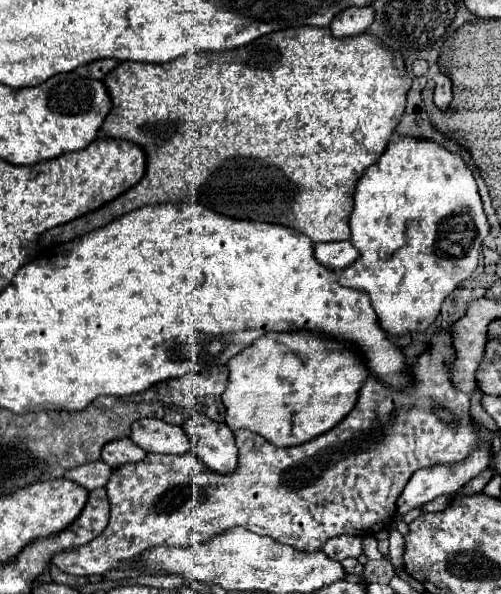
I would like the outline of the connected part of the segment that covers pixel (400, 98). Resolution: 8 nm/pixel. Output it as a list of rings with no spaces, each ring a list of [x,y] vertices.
[[[300,26],[300,28],[288,28],[280,32],[266,34],[246,46],[228,50],[228,52],[188,52],[168,64],[138,64],[138,62],[120,62],[106,78],[104,84],[112,98],[112,112],[106,116],[102,124],[102,132],[112,138],[124,138],[130,142],[136,142],[142,146],[142,150],[148,156],[148,168],[144,178],[112,200],[110,204],[102,206],[96,212],[90,212],[82,218],[76,218],[70,224],[62,224],[58,228],[48,230],[42,236],[42,242],[46,246],[70,242],[78,236],[84,236],[96,228],[106,226],[108,222],[142,208],[144,204],[166,204],[166,202],[192,202],[202,204],[206,208],[214,208],[214,212],[226,214],[230,218],[246,218],[246,220],[260,220],[260,222],[276,222],[288,228],[294,228],[302,234],[306,234],[312,242],[334,242],[334,240],[350,240],[350,214],[354,206],[354,186],[362,172],[372,166],[382,152],[386,150],[390,136],[394,128],[398,126],[404,108],[406,108],[406,94],[412,86],[412,78],[408,76],[404,58],[396,54],[394,50],[388,50],[380,40],[376,40],[372,34],[364,32],[352,38],[334,38],[328,28],[312,28],[312,26]]]

